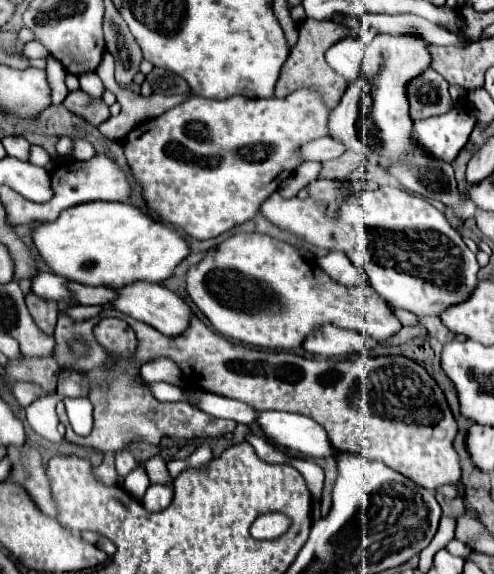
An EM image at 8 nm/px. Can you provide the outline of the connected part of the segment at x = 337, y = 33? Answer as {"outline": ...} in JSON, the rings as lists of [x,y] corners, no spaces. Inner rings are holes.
{"outline":[[[309,18],[303,20],[299,24],[299,42],[291,50],[289,58],[285,60],[285,64],[281,68],[281,74],[279,74],[279,80],[275,86],[275,96],[285,98],[293,90],[301,90],[301,88],[317,90],[325,98],[325,106],[329,106],[329,110],[333,110],[337,106],[337,102],[341,100],[341,94],[345,94],[347,82],[339,74],[333,74],[333,68],[329,68],[329,64],[325,62],[325,50],[343,38],[345,38],[343,24],[337,24],[333,20],[321,20],[321,22],[309,20]]]}

